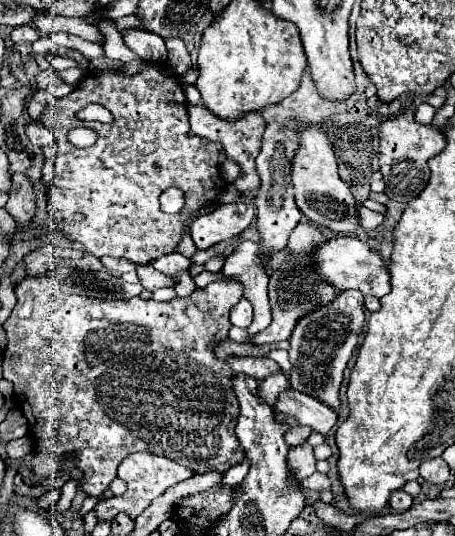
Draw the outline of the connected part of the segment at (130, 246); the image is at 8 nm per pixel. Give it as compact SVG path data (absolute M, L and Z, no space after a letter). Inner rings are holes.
M149 64L147 70L141 74L127 78L123 70L117 72L93 72L85 76L77 88L61 98L53 108L49 108L43 116L45 124L53 128L55 138L59 142L59 154L55 160L55 178L53 184L47 188L47 214L51 220L51 226L59 230L63 236L67 236L73 242L79 242L89 254L103 258L125 258L133 264L149 264L151 260L175 252L177 244L181 242L183 234L183 220L181 214L165 214L159 208L159 196L165 188L179 188L185 194L185 206L183 212L199 212L205 206L213 204L217 196L221 194L221 188L225 186L225 180L221 180L219 174L219 154L221 144L205 140L205 138L191 138L189 136L189 116L187 116L187 104L181 84L173 80L167 70L151 68L161 64ZM87 104L101 104L105 106L115 122L101 124L101 122L81 122L77 118L77 112ZM75 126L85 126L97 132L97 142L85 150L75 148L67 140L67 132Z

